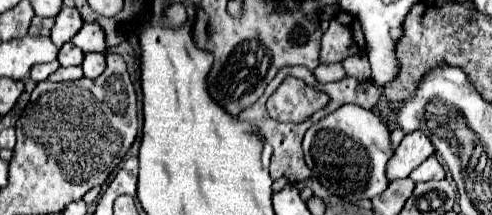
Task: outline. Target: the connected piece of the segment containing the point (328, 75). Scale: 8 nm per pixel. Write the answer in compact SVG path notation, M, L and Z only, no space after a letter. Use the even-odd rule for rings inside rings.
M319 64L315 70L313 70L315 78L319 84L327 84L327 82L337 82L337 80L343 80L347 74L345 74L345 68L341 64Z

